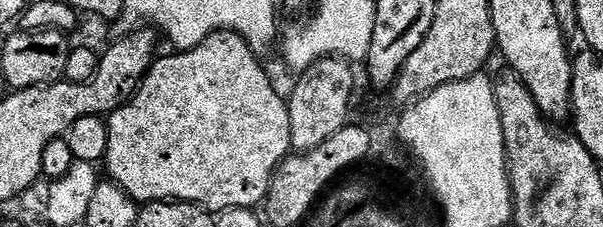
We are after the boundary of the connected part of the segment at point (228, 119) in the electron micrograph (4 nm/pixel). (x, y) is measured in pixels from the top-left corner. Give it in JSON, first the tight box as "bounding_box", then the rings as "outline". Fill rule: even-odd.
{"bounding_box":[104,33,291,211],"outline":[[[216,33],[211,35],[195,49],[186,49],[172,54],[174,57],[158,56],[150,67],[145,80],[141,82],[136,97],[128,105],[108,114],[109,150],[105,156],[104,168],[109,168],[108,180],[114,181],[127,195],[138,203],[150,201],[189,201],[193,205],[203,205],[210,211],[224,211],[226,209],[256,210],[268,198],[269,183],[273,179],[282,161],[290,156],[291,143],[291,115],[286,98],[277,94],[273,81],[267,70],[261,66],[262,58],[254,53],[253,48],[239,36],[238,33]]]}

